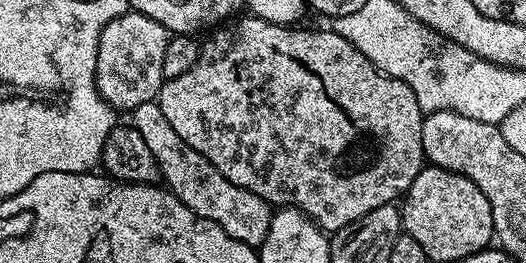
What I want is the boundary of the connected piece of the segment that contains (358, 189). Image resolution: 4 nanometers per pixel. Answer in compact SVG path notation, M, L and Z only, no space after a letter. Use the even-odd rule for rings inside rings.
M256 17L241 18L236 18L212 30L210 32L212 35L207 40L205 38L202 40L197 65L193 65L189 73L181 73L181 77L166 80L159 91L157 100L159 108L161 113L165 113L165 121L173 125L177 137L181 137L185 145L197 149L197 153L201 153L220 173L229 177L233 185L241 189L249 189L249 193L257 193L257 197L261 197L266 203L298 207L303 214L315 222L316 227L327 233L339 231L345 225L365 217L365 213L386 203L395 203L400 197L406 196L409 185L413 185L417 173L425 166L421 145L421 129L425 112L417 105L417 97L413 97L413 89L409 89L405 81L397 81L378 71L373 61L369 61L369 57L361 53L361 49L349 45L349 41L345 41L345 37L338 35L334 29L295 31L297 29L273 24L269 20Z

